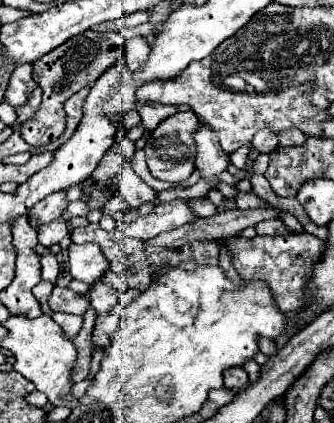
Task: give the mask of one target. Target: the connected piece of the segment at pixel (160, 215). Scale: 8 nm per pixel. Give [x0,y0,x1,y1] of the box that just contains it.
[117,200,195,240]

